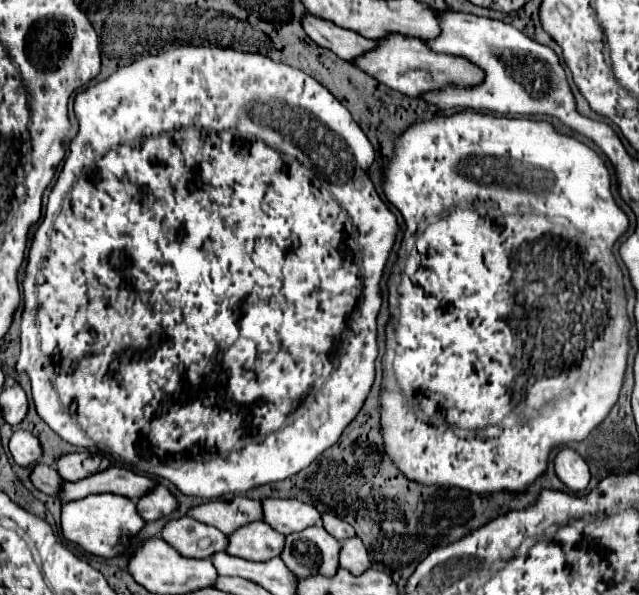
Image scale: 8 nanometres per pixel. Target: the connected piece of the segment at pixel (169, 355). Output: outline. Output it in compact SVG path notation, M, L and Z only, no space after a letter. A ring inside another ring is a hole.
M182 43L170 48L170 50L162 50L158 55L148 55L148 57L136 59L134 63L130 63L126 67L120 67L106 81L96 83L96 85L84 89L82 93L78 93L76 101L74 101L74 111L76 111L76 117L78 117L78 123L80 123L78 135L70 143L70 153L64 159L62 171L60 171L60 175L56 179L56 185L54 185L50 197L48 197L44 221L40 223L40 227L34 233L34 241L32 241L26 265L26 275L22 281L24 307L20 328L20 357L18 357L18 363L16 363L16 371L28 373L28 377L32 381L32 395L34 395L34 405L36 405L38 415L64 441L68 441L68 443L78 448L114 457L114 459L122 461L124 465L130 465L132 469L142 471L146 475L168 479L168 481L172 481L186 495L196 495L196 497L212 499L212 497L220 497L220 495L226 495L226 493L246 493L252 487L258 487L258 485L264 485L264 483L282 481L286 477L292 477L296 471L302 471L320 453L324 453L328 447L332 447L338 441L338 437L342 435L342 429L348 427L348 423L352 421L352 417L356 417L356 413L360 411L360 405L364 403L366 393L370 391L370 387L374 383L374 373L376 373L374 371L374 361L376 361L376 355L378 355L378 345L376 345L376 315L378 315L378 309L380 309L380 303L382 303L382 297L380 297L380 277L382 277L386 259L390 255L390 249L394 245L394 237L398 233L398 223L396 223L394 213L378 197L378 193L376 193L376 189L374 189L374 185L372 185L372 181L370 181L370 177L366 173L366 169L374 161L374 149L372 149L370 141L364 137L362 129L352 121L348 109L326 87L322 87L310 75L306 75L306 73L302 73L302 71L298 71L294 67L288 67L284 63L276 63L276 61L272 61L272 59L260 55L260 53L237 51L230 47L210 44L195 46L191 43Z

